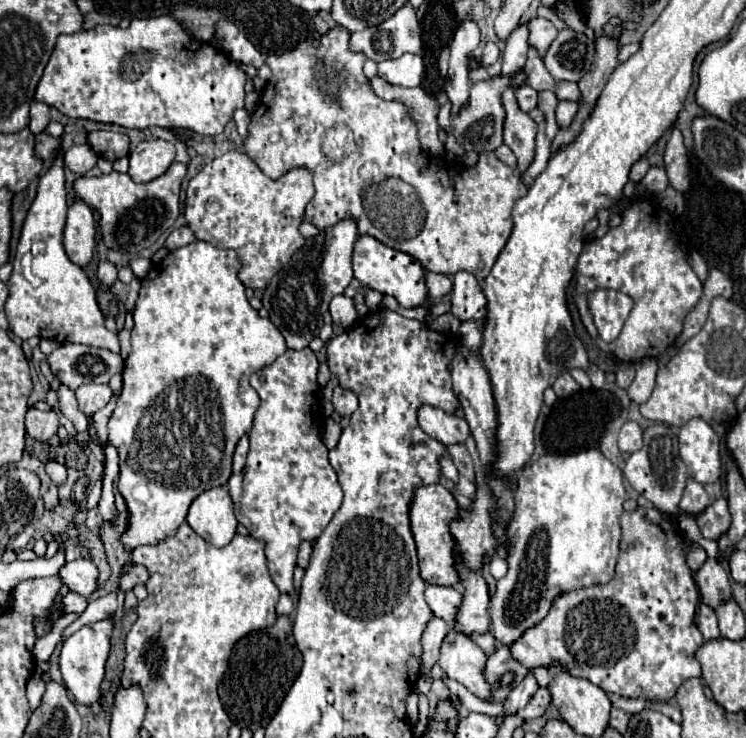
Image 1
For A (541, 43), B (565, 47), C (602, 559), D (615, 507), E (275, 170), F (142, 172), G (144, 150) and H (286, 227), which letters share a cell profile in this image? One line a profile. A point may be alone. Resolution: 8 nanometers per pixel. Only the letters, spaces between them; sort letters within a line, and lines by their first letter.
A
B
C D
E
F G
H

